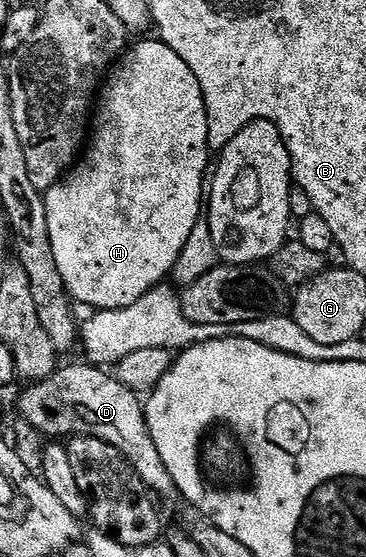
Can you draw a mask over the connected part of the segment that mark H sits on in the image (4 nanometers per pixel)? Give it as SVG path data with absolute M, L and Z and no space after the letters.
M153 38L153 40L140 40L135 44L136 41L116 61L99 89L98 99L94 104L94 119L90 124L91 140L86 151L76 161L65 179L59 180L50 191L43 193L46 226L50 226L50 246L54 246L54 258L58 262L58 270L62 273L62 282L66 282L69 297L77 305L85 304L88 310L125 308L138 302L142 294L146 294L157 284L165 283L176 264L178 254L182 254L182 246L186 246L186 238L190 238L190 230L194 230L194 226L202 218L202 209L206 204L204 171L208 168L208 155L210 155L208 115L204 105L204 95L198 86L198 78L194 78L190 66L186 66L186 62L182 62L182 58L178 58L178 54L174 54L174 50L170 50L170 46L166 46L163 40Z

